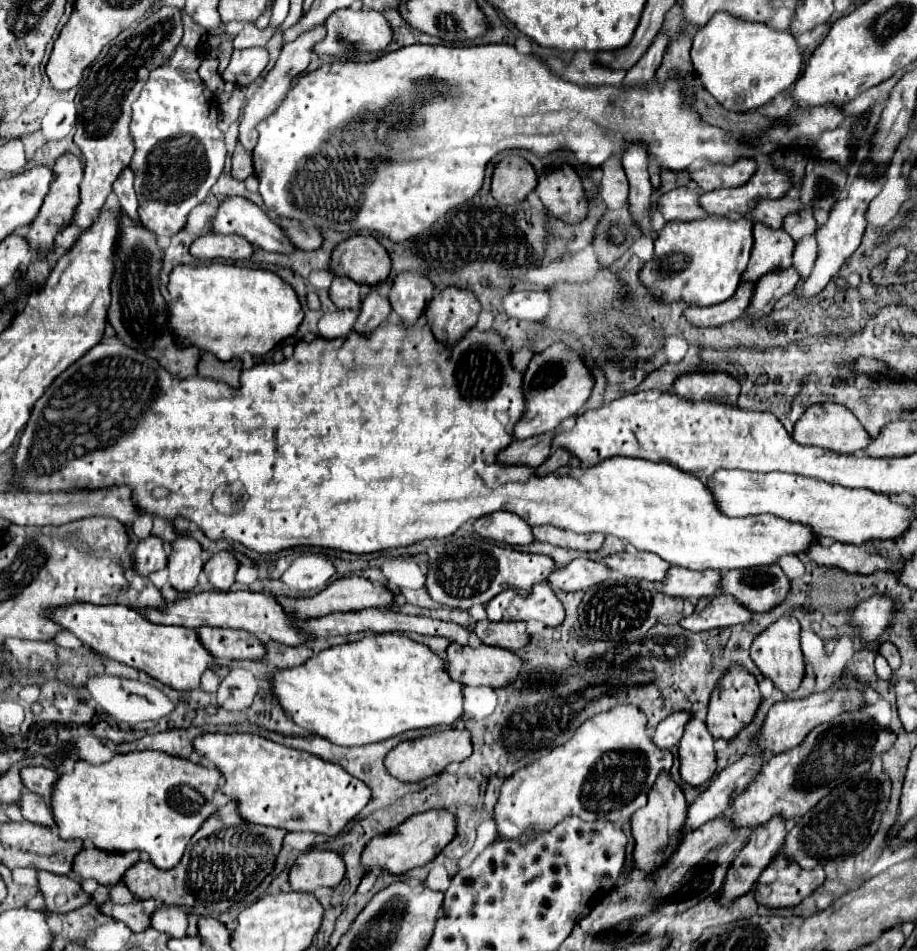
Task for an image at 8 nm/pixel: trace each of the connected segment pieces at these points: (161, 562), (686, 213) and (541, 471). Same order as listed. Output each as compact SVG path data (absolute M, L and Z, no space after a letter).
M156 535L142 539L134 551L134 565L140 575L150 575L152 571L164 569L166 567L164 541Z
M676 187L668 193L664 193L658 199L658 211L666 221L690 221L690 219L700 219L706 217L706 211L698 205L700 193L690 191L688 187Z
M554 449L554 453L538 467L538 475L548 475L556 471L560 465L570 465L572 453L568 449Z

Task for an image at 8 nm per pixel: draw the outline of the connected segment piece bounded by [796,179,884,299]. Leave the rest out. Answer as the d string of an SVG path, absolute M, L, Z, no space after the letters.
M852 179L848 183L848 191L846 191L846 197L844 199L838 199L836 205L832 207L830 211L830 219L818 229L816 233L816 241L818 241L818 257L816 257L816 263L814 263L814 269L812 273L806 277L802 289L796 293L798 297L804 297L804 299L810 299L814 295L818 295L828 283L830 279L834 279L842 267L842 263L858 249L860 241L862 241L862 235L864 235L864 229L866 229L866 219L864 219L864 213L868 209L868 203L880 193L884 185L884 179L882 183L866 183L866 179Z

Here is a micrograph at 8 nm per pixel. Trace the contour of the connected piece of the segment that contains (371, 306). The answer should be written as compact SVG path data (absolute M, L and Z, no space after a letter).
M370 291L362 301L360 317L358 317L354 329L358 333L370 333L374 327L378 327L382 321L386 321L390 311L392 311L392 307L390 307L388 297L382 297L376 291Z

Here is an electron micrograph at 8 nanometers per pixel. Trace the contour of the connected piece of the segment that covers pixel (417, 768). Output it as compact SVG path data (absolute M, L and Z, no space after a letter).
M446 729L430 735L422 735L414 741L402 741L398 747L394 747L388 757L386 757L386 769L402 781L422 781L426 777L438 775L446 769L448 763L454 761L464 761L472 753L472 743L470 743L470 733L464 729Z

